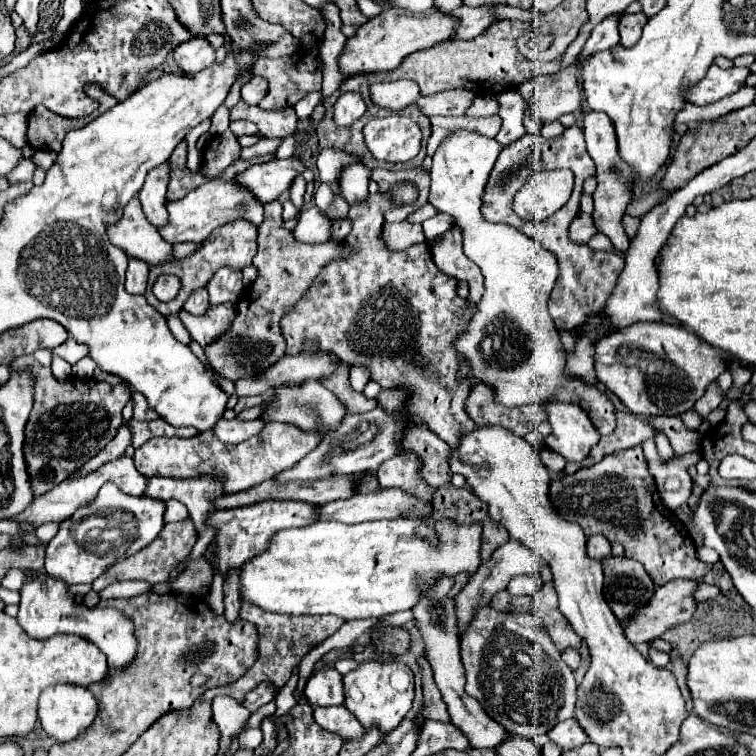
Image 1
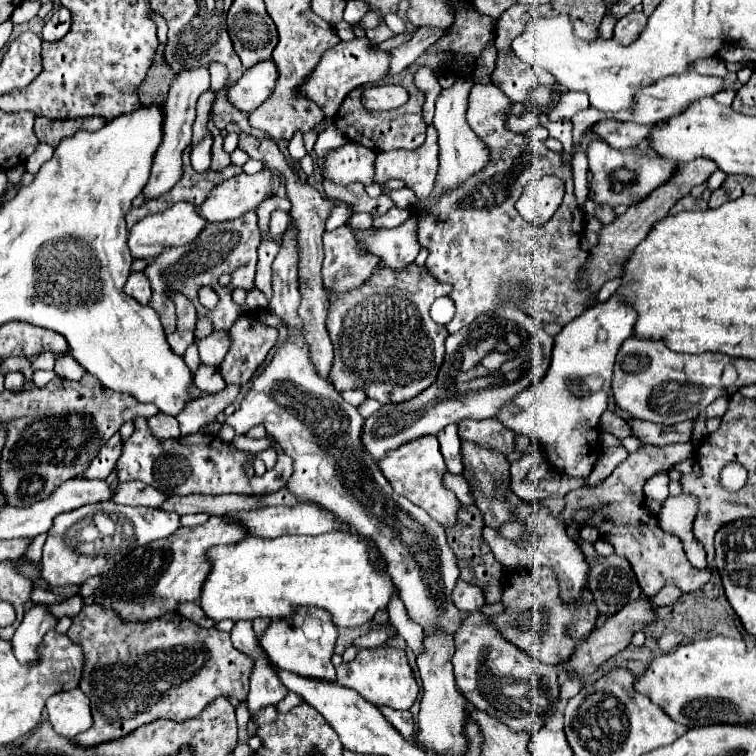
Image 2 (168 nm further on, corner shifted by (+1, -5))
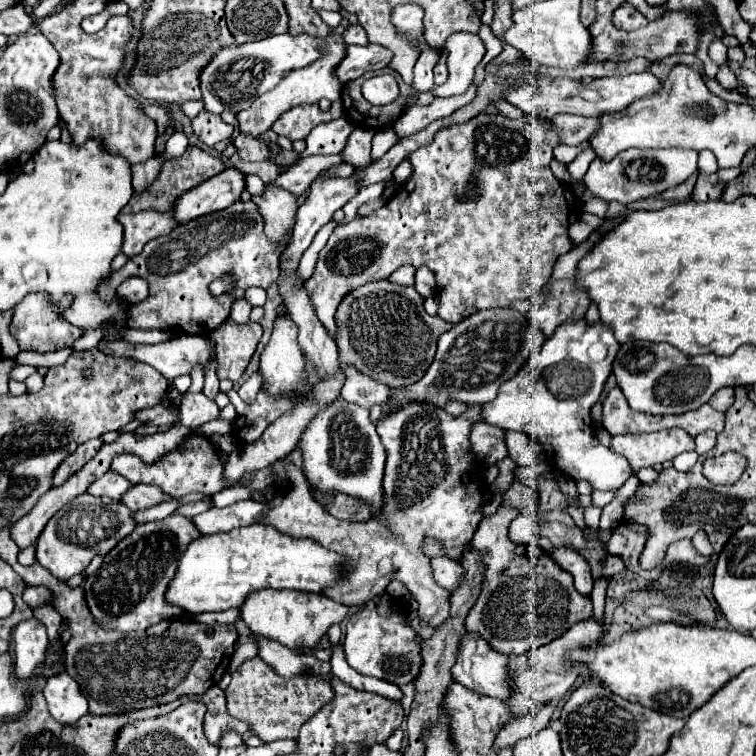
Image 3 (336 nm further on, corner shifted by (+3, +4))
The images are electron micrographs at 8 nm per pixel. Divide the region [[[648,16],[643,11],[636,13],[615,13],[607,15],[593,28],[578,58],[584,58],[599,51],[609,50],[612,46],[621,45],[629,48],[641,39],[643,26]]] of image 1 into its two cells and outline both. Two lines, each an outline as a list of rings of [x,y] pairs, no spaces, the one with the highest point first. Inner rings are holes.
[[[643,11],[636,13],[624,13],[618,21],[621,45],[629,48],[637,44],[641,39],[643,26],[647,23],[648,16]]]
[[[624,12],[610,14],[601,20],[593,28],[589,39],[582,48],[582,52],[578,54],[578,58],[581,59],[599,51],[609,50],[612,46],[617,46],[620,43],[618,21],[623,15]]]

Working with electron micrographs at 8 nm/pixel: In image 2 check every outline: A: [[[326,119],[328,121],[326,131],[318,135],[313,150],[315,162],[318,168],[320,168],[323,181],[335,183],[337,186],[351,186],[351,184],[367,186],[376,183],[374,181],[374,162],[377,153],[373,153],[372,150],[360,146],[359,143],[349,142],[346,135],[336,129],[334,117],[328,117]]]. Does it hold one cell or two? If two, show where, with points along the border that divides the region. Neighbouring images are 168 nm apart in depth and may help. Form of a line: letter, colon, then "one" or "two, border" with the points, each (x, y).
A: two, border (348, 142), (330, 149), (323, 156), (321, 172)

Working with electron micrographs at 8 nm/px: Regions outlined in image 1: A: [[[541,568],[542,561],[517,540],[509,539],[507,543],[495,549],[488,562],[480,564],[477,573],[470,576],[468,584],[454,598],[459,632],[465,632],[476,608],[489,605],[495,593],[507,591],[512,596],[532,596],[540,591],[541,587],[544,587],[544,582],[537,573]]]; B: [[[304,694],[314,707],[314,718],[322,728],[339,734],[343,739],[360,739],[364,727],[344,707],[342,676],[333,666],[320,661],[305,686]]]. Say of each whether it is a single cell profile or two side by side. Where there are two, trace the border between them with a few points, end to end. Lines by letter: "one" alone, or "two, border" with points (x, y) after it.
A: two, border (537, 574), (521, 573), (514, 576), (506, 585), (506, 590)
B: two, border (343, 705), (323, 706), (315, 704), (313, 706)

